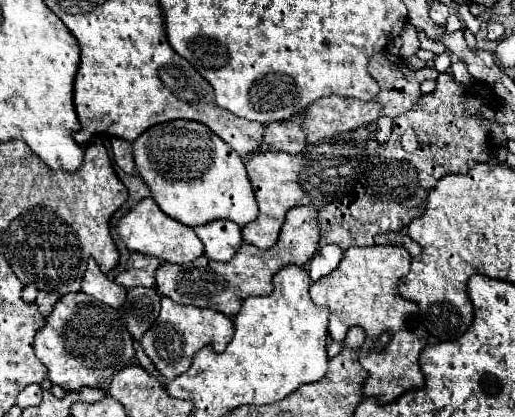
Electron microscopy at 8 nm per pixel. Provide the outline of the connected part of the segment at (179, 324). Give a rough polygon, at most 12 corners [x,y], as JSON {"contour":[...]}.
{"contour":[[161,299],[141,347],[173,381],[193,355],[221,353],[233,321],[213,309]]}

